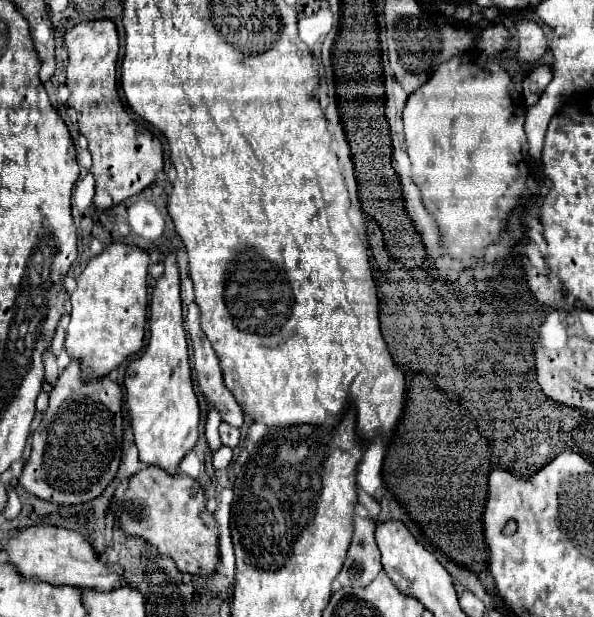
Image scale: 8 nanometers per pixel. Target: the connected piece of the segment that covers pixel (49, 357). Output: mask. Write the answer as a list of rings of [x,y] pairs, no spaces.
[[[47,352],[43,356],[43,360],[45,360],[45,384],[43,384],[43,390],[49,394],[55,388],[55,382],[59,378],[59,368],[57,368],[57,358],[53,356],[53,352]]]

